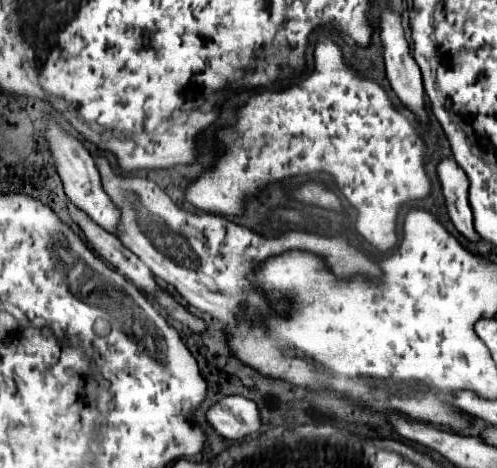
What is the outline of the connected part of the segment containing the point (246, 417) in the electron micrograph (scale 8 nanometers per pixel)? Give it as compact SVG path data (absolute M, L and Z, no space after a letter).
M226 396L208 410L208 422L228 440L242 440L262 426L256 402L244 396Z

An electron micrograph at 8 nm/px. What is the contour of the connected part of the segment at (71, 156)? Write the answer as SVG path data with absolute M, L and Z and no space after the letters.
M46 120L48 126L48 142L50 142L50 150L58 168L58 174L64 182L64 190L66 196L70 198L70 202L80 208L82 212L86 212L86 216L90 216L90 220L94 220L100 228L108 230L110 234L118 234L118 224L120 224L120 210L114 206L114 202L110 200L110 196L104 192L102 188L102 178L100 172L94 164L94 158L90 156L90 152L70 134L66 134L64 130L60 130L52 120Z

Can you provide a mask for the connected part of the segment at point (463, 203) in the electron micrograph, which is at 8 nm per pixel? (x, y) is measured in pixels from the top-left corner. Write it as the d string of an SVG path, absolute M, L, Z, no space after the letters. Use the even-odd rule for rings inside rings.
M444 158L438 162L436 172L442 184L444 204L456 230L464 234L468 240L478 240L478 234L472 226L472 208L468 202L468 178L464 170L456 164L454 158Z

